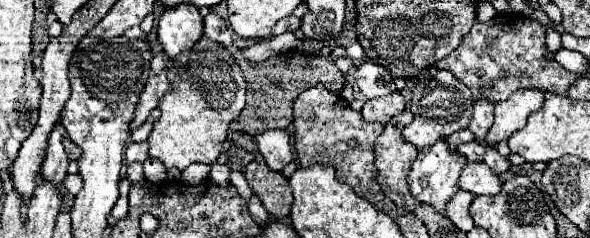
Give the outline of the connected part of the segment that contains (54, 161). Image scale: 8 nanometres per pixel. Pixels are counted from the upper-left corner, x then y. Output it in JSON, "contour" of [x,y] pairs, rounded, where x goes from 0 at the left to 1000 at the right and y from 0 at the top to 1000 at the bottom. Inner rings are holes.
{"contour":[[[97,513],[86,571],[83,571],[80,647],[76,647],[76,672],[73,672],[73,697],[69,697],[73,748],[80,748],[83,765],[93,765],[93,773],[107,765],[107,748],[114,739],[114,697],[117,697],[117,664],[107,630],[107,605],[103,605],[107,580],[110,580],[107,521]]]}

